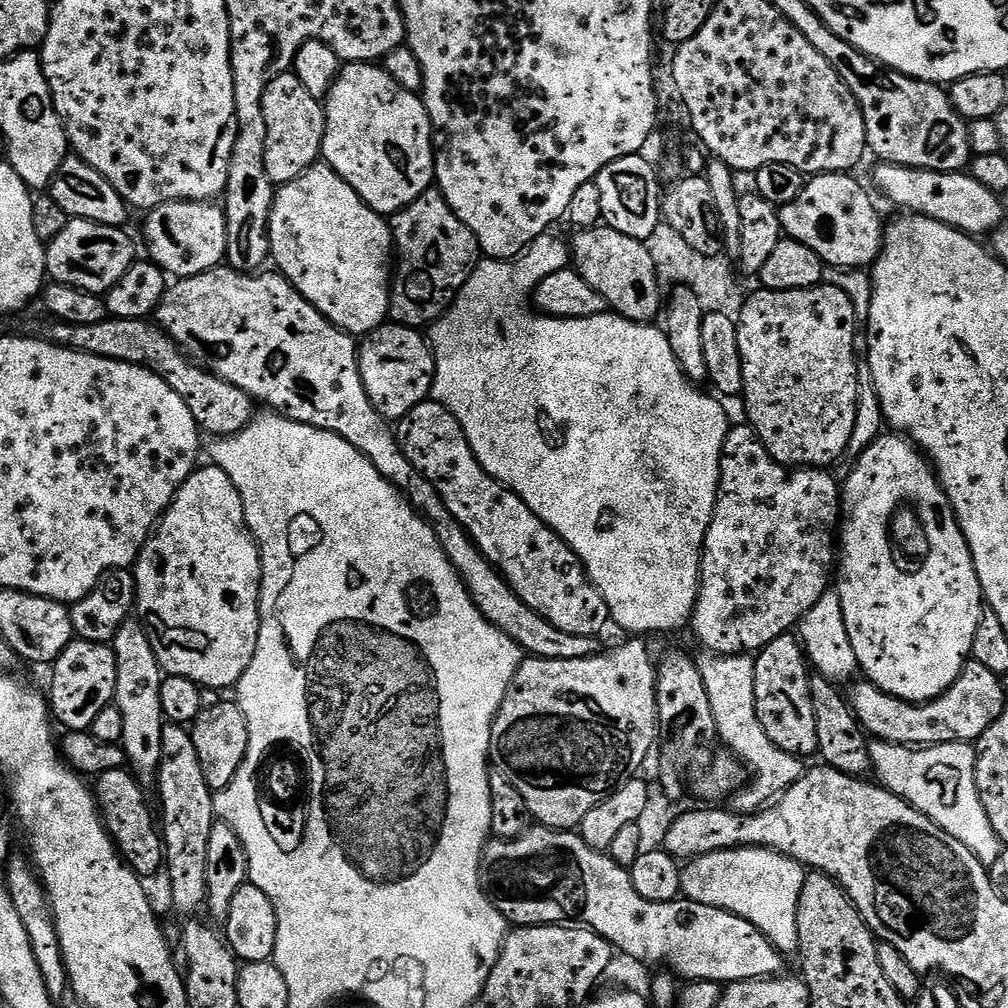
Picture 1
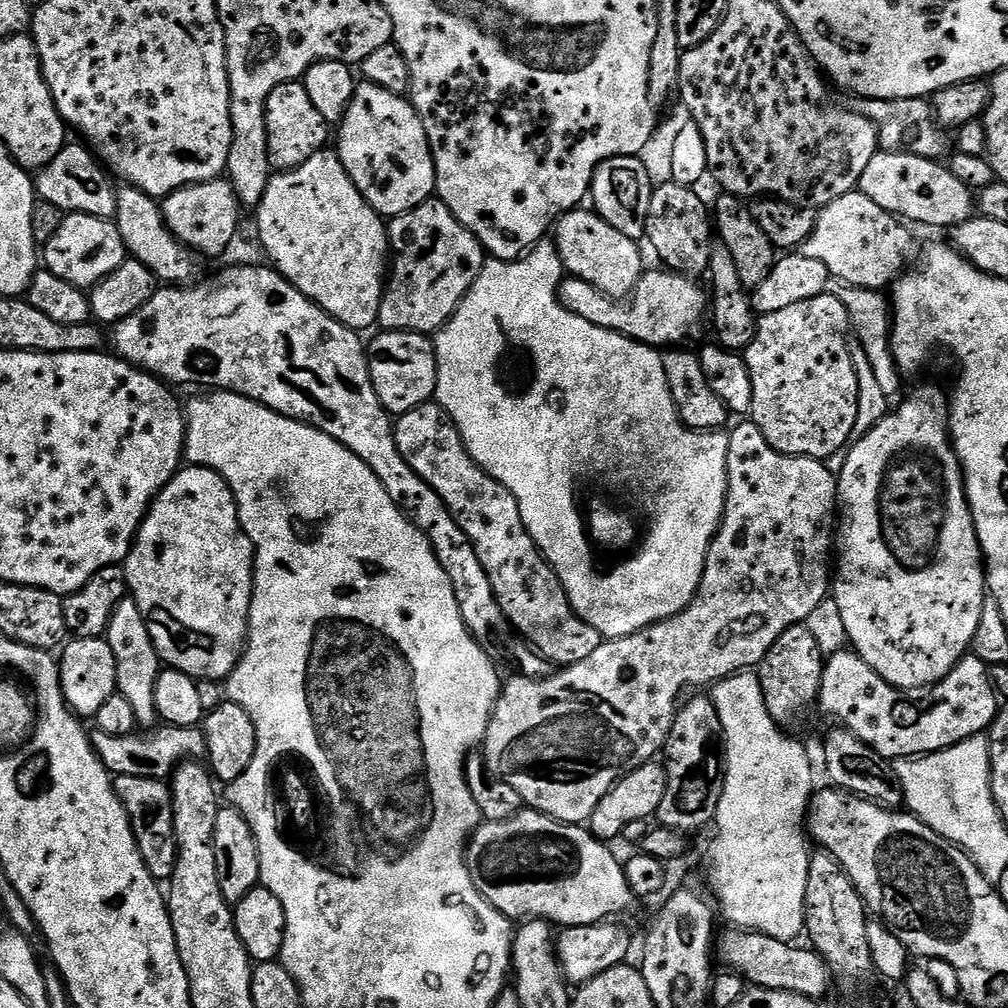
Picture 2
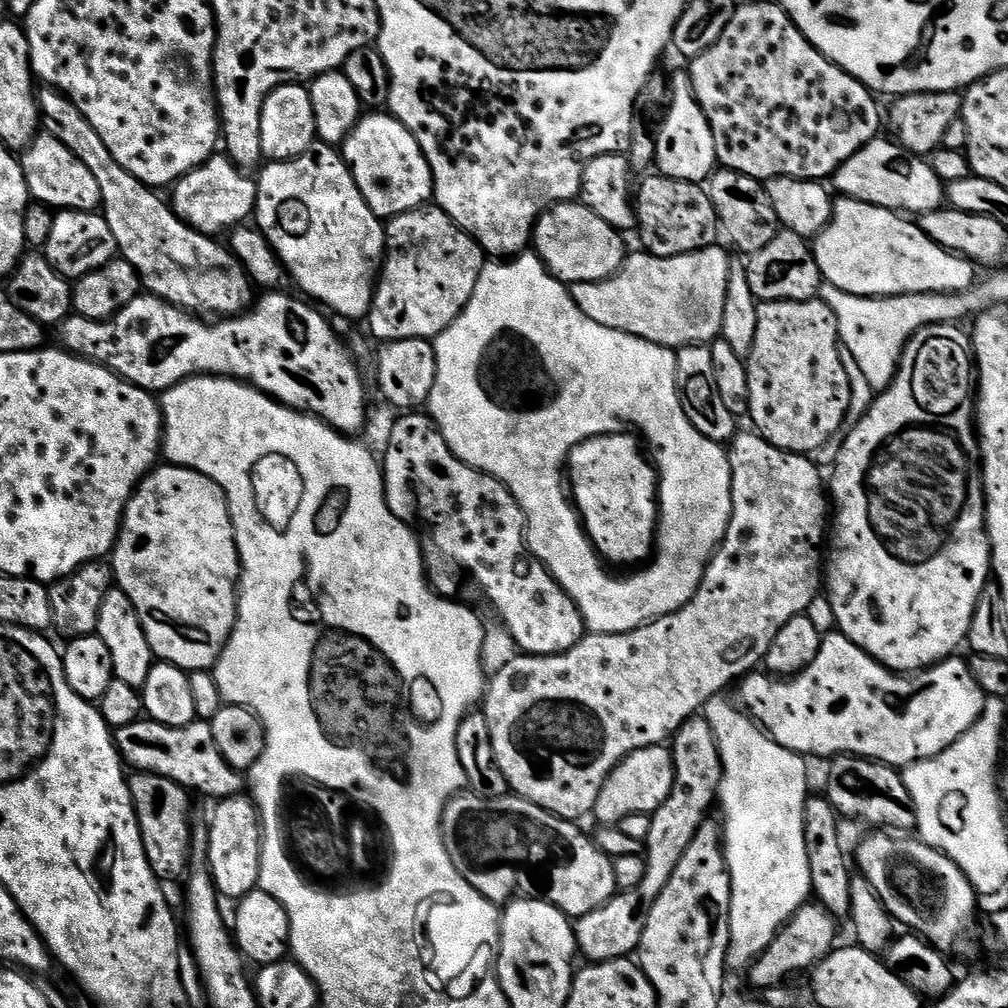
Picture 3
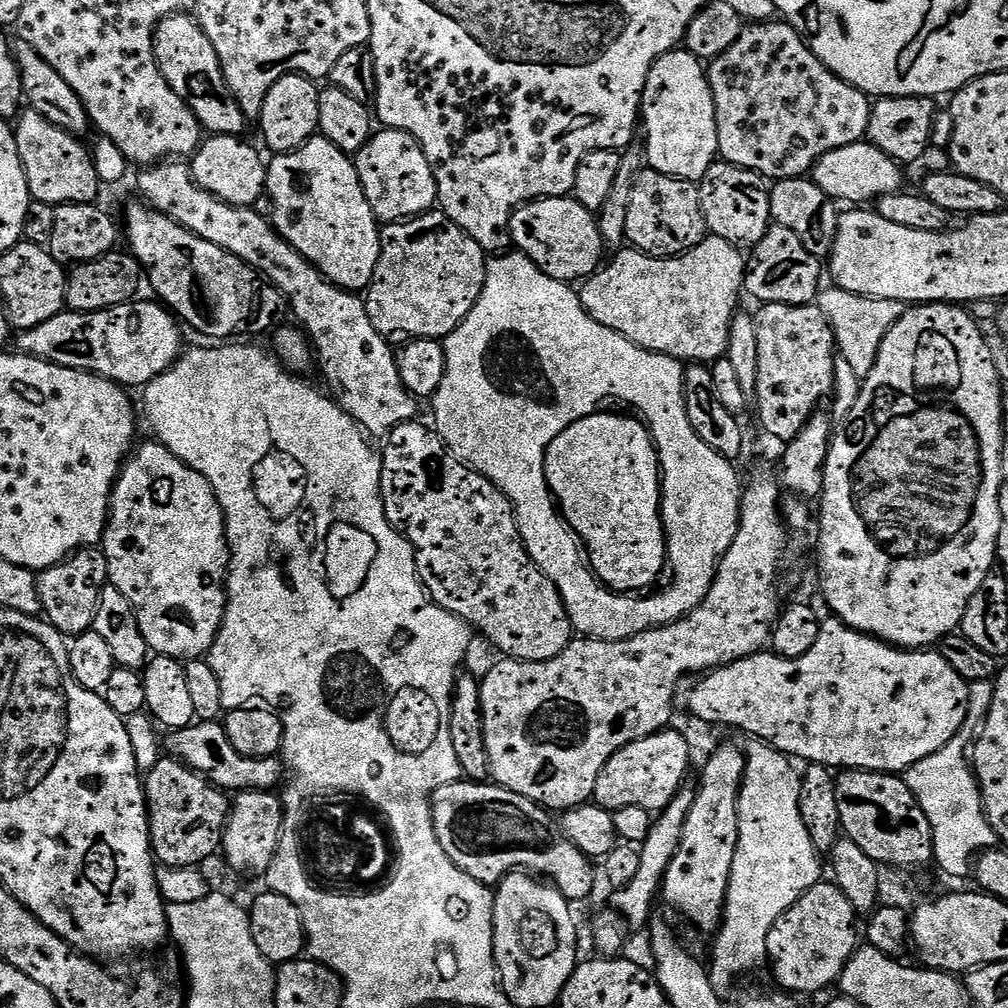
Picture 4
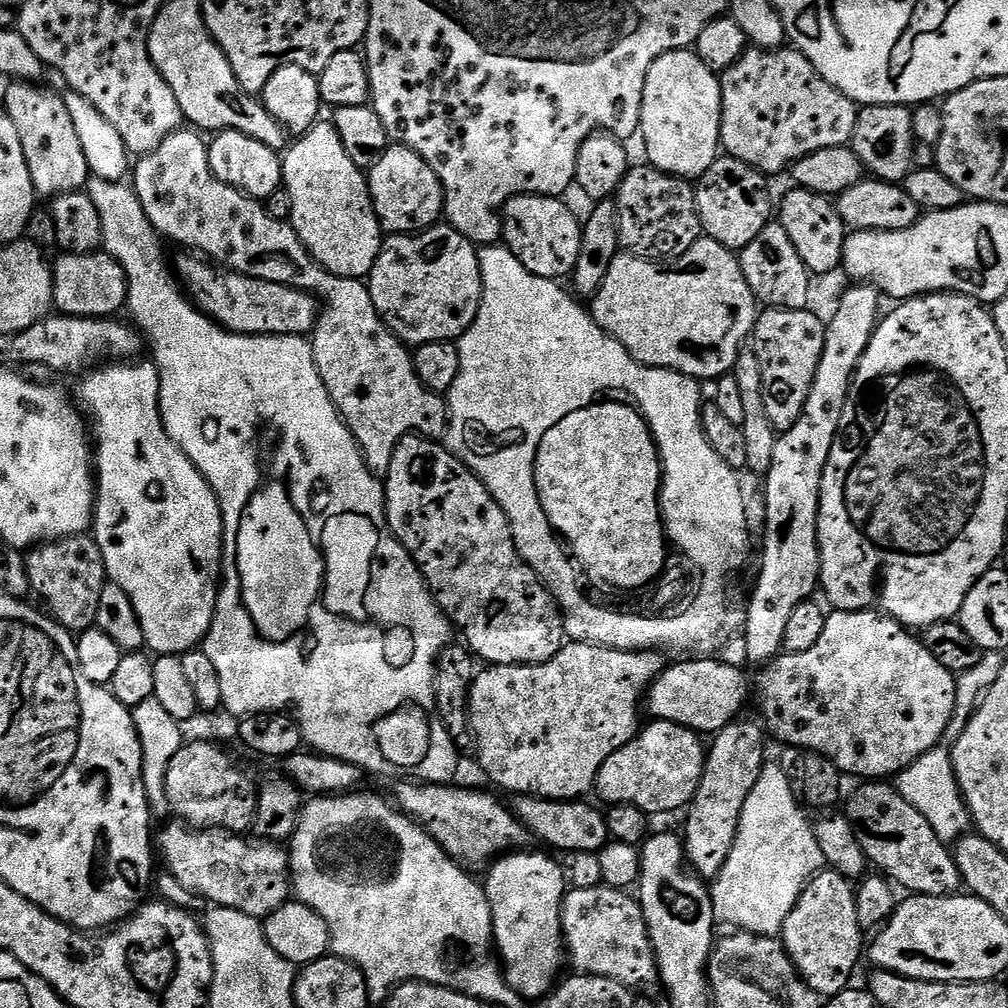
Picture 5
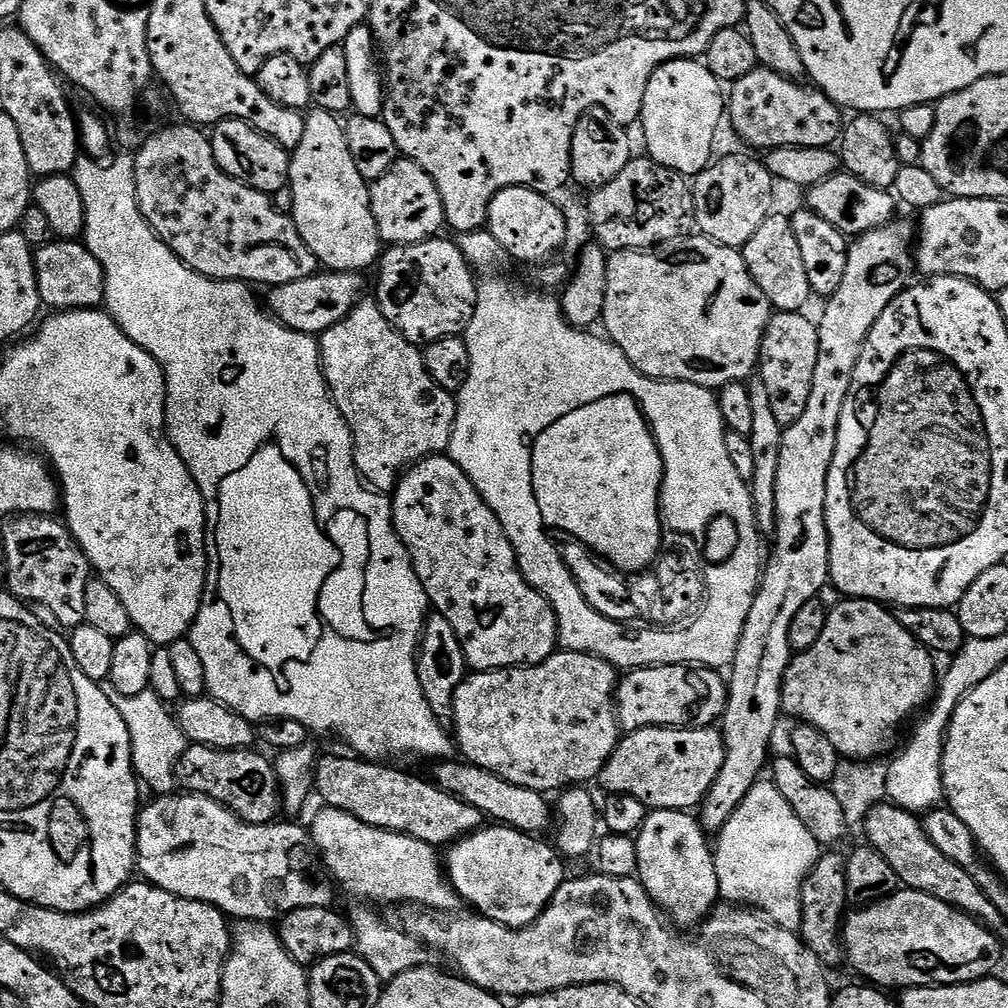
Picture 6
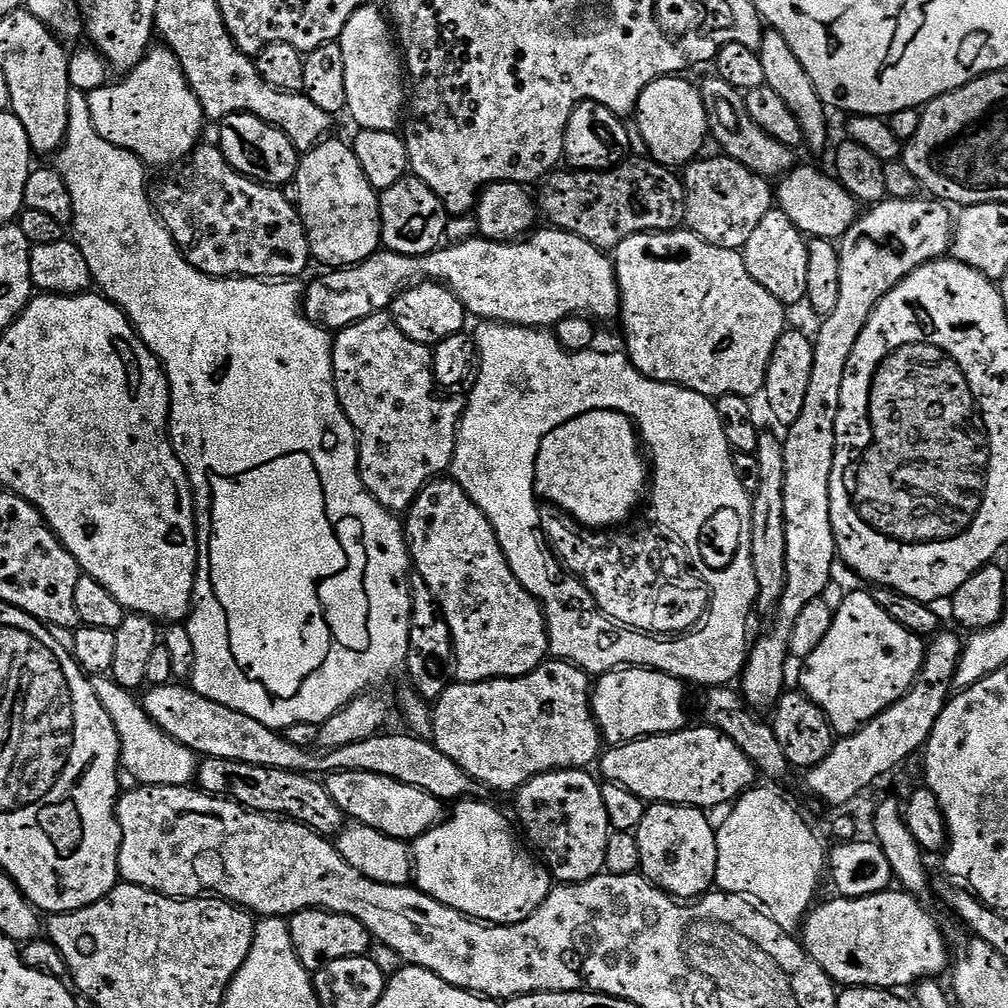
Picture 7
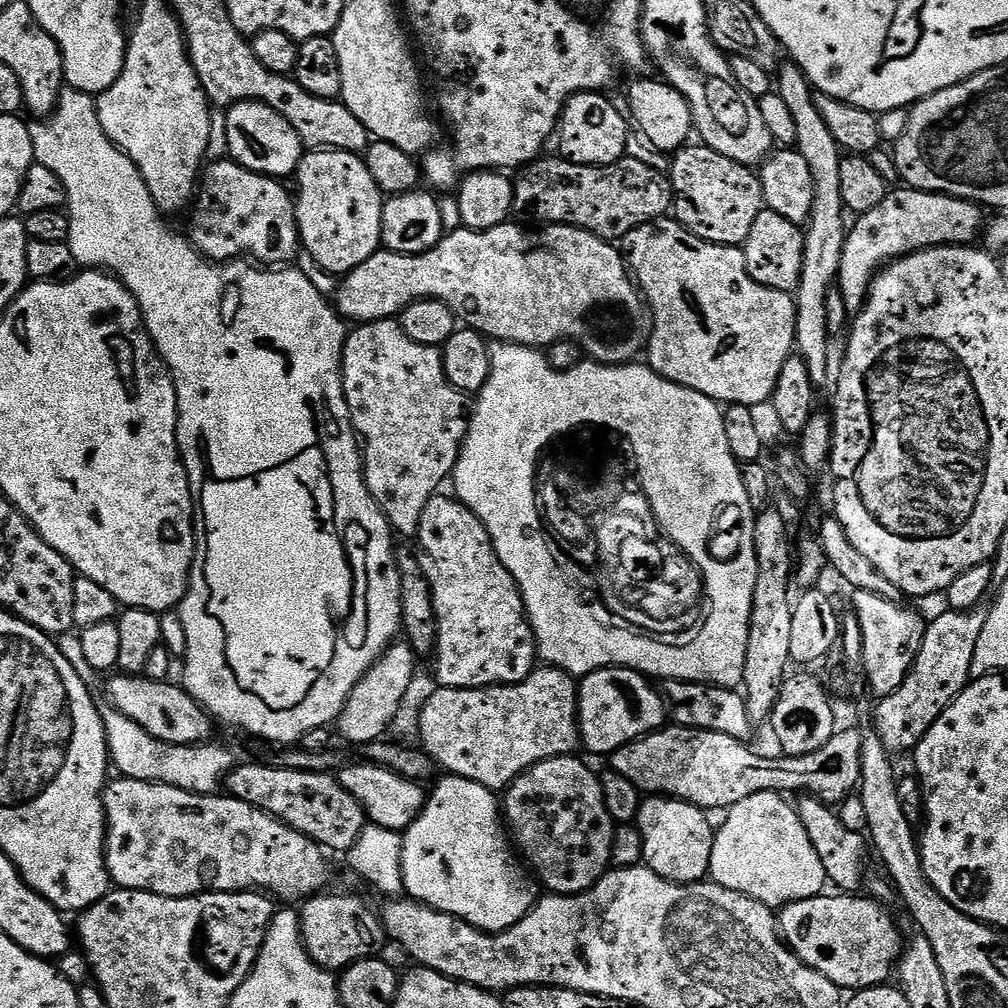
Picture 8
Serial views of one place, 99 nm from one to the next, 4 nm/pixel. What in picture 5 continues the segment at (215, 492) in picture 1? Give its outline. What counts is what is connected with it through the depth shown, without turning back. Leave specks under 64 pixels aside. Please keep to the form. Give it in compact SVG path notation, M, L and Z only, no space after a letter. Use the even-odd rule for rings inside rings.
M116 362L101 367L104 368L101 372L89 371L80 389L74 392L94 441L96 507L91 531L102 550L107 579L126 590L138 622L142 622L147 651L180 656L193 651L203 641L216 613L216 594L222 579L224 523L214 490L194 462L166 434L160 417L160 379L156 365L136 363L140 362Z

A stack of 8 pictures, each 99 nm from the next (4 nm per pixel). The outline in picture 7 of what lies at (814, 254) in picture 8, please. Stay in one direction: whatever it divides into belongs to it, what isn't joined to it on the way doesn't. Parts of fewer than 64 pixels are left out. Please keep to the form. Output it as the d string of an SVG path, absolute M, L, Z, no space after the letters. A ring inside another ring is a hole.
M769 27L765 31L759 49L762 58L762 70L766 73L765 85L786 102L794 118L798 118L798 124L804 135L804 144L820 152L828 144L828 116L823 98L818 94L814 82L810 82L810 74L806 74L806 66L798 62L798 54L790 50L790 42L778 34L778 30Z

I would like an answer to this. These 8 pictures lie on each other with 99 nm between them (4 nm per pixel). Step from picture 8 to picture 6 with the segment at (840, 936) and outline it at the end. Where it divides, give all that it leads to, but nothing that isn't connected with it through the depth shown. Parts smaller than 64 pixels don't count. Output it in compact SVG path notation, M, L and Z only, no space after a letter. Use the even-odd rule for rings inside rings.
M897 890L894 895L887 896L885 900L880 900L876 904L857 907L847 913L846 919L842 924L842 949L846 957L846 964L853 968L860 976L865 976L867 983L872 986L879 986L884 990L896 988L903 990L906 988L931 988L938 984L968 984L971 980L982 980L993 975L992 972L1000 964L1000 939L997 933L991 932L989 928L980 923L975 916L968 916L956 908L951 908L946 902L934 898L925 892L914 892L911 890Z

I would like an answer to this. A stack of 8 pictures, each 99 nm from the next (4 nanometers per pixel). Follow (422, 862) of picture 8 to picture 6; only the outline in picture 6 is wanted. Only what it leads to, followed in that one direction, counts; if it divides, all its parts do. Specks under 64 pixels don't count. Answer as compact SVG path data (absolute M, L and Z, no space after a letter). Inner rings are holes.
M481 826L447 849L448 882L461 901L473 904L479 915L507 928L526 928L547 910L566 879L560 853L540 840L516 828Z

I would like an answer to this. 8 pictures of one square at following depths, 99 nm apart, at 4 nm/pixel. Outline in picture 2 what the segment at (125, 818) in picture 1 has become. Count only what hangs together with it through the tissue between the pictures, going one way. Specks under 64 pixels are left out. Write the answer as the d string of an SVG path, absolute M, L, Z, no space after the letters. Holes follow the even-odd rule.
M117 776L114 783L118 798L132 823L142 854L142 862L146 862L146 870L150 870L150 874L158 882L171 881L178 858L178 846L174 838L174 806L171 787L162 780L133 776Z

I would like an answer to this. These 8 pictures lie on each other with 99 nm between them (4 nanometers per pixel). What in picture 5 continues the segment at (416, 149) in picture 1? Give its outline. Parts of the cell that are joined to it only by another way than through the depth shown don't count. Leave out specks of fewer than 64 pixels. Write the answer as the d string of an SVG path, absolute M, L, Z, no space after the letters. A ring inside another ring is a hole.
M393 143L367 169L368 192L381 229L388 234L411 234L432 227L444 210L444 187L430 166L412 148Z

